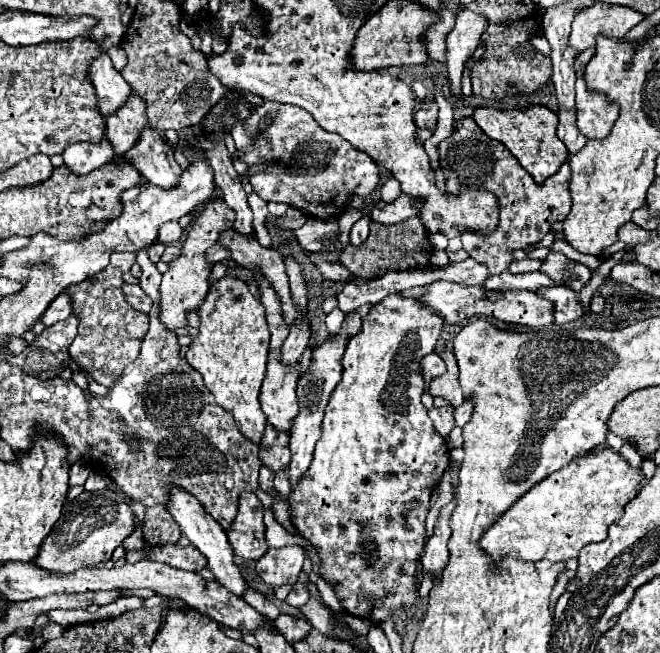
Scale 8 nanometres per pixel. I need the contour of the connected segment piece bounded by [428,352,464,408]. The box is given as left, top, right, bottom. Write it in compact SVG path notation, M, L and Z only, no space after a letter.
M442 352L440 354L442 360L446 362L446 374L440 376L440 378L434 378L430 382L430 388L428 392L432 396L440 396L444 400L448 400L454 408L456 406L462 406L464 404L464 394L460 390L460 384L458 384L458 366L456 366L456 358L452 352Z

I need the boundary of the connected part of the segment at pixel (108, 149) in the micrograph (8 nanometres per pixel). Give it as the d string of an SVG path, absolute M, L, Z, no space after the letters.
M104 134L104 142L92 146L88 142L80 142L80 144L72 144L68 146L68 150L64 150L64 164L76 172L76 174L88 174L94 168L110 162L116 154L112 150L112 144L108 142L106 134Z

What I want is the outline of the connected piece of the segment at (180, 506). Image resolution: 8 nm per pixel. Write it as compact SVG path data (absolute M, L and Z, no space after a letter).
M172 490L172 498L168 498L166 508L172 514L172 518L176 518L176 524L180 526L182 534L208 558L208 568L214 572L216 580L222 586L226 586L232 594L242 596L246 590L246 582L244 582L238 566L234 564L234 552L230 548L224 528L218 522L212 522L212 518L208 518L208 512L204 510L204 506L200 506L200 502L196 498L192 498L192 494L188 494L186 490Z

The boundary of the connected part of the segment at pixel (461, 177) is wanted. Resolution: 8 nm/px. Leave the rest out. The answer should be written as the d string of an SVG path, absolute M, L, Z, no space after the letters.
M472 118L456 120L452 134L438 144L440 154L440 172L444 174L446 190L492 190L496 198L500 198L500 226L496 232L488 234L488 238L480 238L480 234L472 234L472 230L464 230L462 244L464 250L476 262L484 264L490 274L500 274L512 262L512 250L524 248L526 244L540 242L552 228L554 222L562 222L568 216L570 200L568 182L570 182L570 166L564 162L556 174L546 178L546 182L536 184L532 176L518 164L518 160L510 154L510 150L484 134L484 130Z

